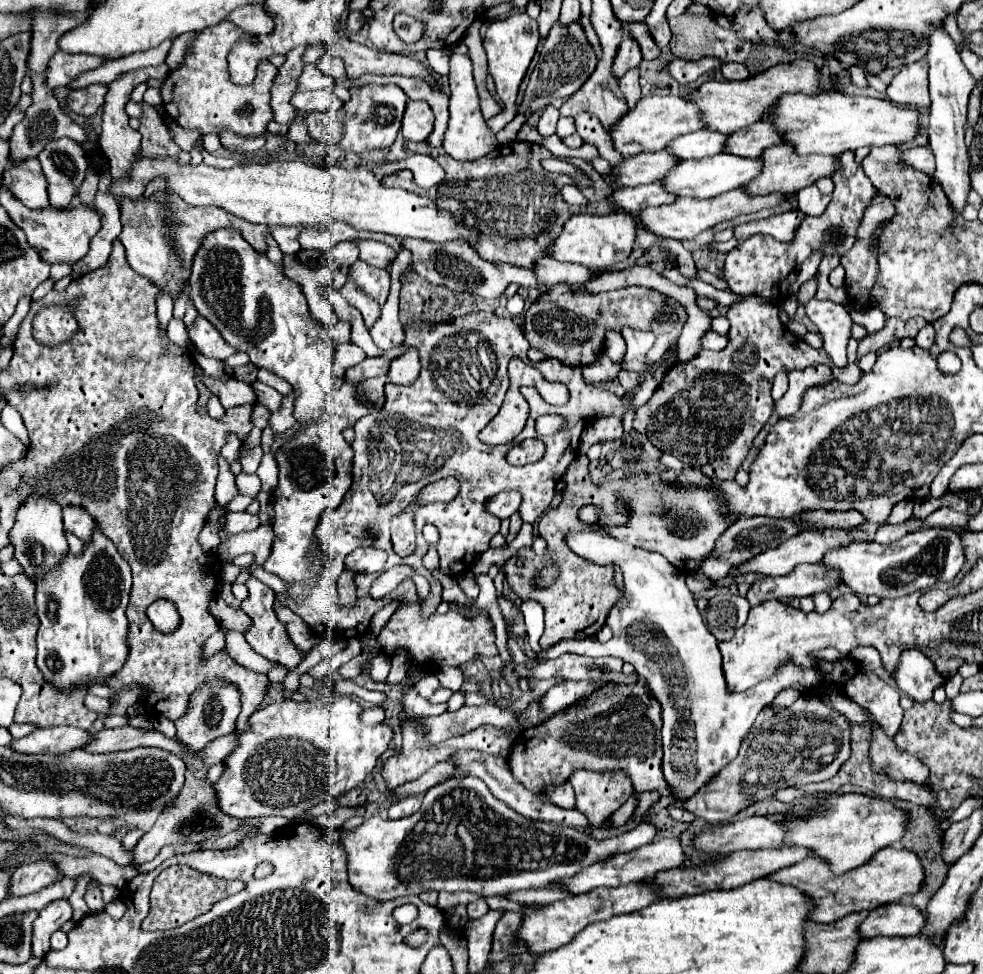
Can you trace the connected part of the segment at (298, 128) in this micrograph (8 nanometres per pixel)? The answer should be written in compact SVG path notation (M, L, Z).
M298 112L298 120L290 126L284 142L294 142L294 144L300 144L300 142L308 142L312 140L308 134L306 134L306 124L304 124L304 118L306 114L304 112Z

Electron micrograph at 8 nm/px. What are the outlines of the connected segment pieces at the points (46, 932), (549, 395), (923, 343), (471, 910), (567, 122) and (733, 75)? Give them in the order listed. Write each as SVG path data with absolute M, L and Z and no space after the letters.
M66 898L50 902L46 908L40 910L34 922L34 938L32 938L32 954L36 958L44 958L50 950L50 936L60 930L64 922L72 918L72 906Z
M544 384L544 386L536 386L538 392L542 394L542 398L548 404L564 404L566 402L566 386L564 384Z
M926 324L926 326L918 332L918 336L916 336L916 344L918 344L920 348L930 348L932 342L934 342L934 326L932 326L932 324Z
M480 898L480 900L476 900L476 902L470 902L470 904L468 904L468 918L470 918L470 920L476 920L476 918L484 916L488 910L490 910L490 908L488 908L488 904L486 904L484 898Z
M560 117L557 128L556 128L556 134L560 138L565 138L567 136L570 136L576 132L574 118L573 117Z
M724 64L722 66L722 76L726 80L746 80L750 78L750 70L744 64Z

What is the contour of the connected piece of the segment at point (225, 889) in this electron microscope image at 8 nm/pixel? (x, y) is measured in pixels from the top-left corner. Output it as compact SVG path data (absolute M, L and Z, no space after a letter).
M172 866L154 880L152 894L150 894L150 914L142 922L144 930L170 930L178 928L196 916L208 912L216 902L240 892L244 888L244 882L240 880L222 880L210 874L194 872L188 866Z

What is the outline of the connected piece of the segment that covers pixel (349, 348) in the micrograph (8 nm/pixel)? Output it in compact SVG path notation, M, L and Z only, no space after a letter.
M352 342L338 345L332 368L334 376L343 377L350 367L360 363L366 357L365 352Z

